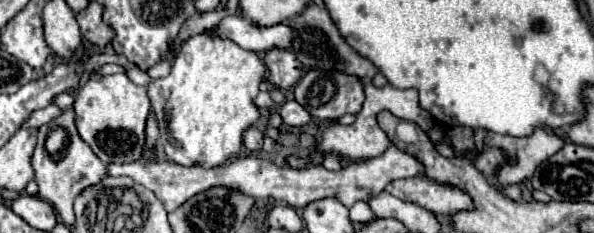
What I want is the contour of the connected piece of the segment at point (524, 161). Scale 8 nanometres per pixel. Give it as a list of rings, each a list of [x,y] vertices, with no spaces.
[[[538,128],[528,138],[512,138],[512,136],[500,136],[500,134],[486,134],[484,138],[486,146],[500,146],[502,150],[508,150],[510,156],[518,158],[516,166],[508,166],[508,180],[498,180],[500,186],[524,182],[534,174],[534,170],[544,162],[548,156],[556,154],[562,148],[562,138],[556,134],[548,134],[544,128]]]

